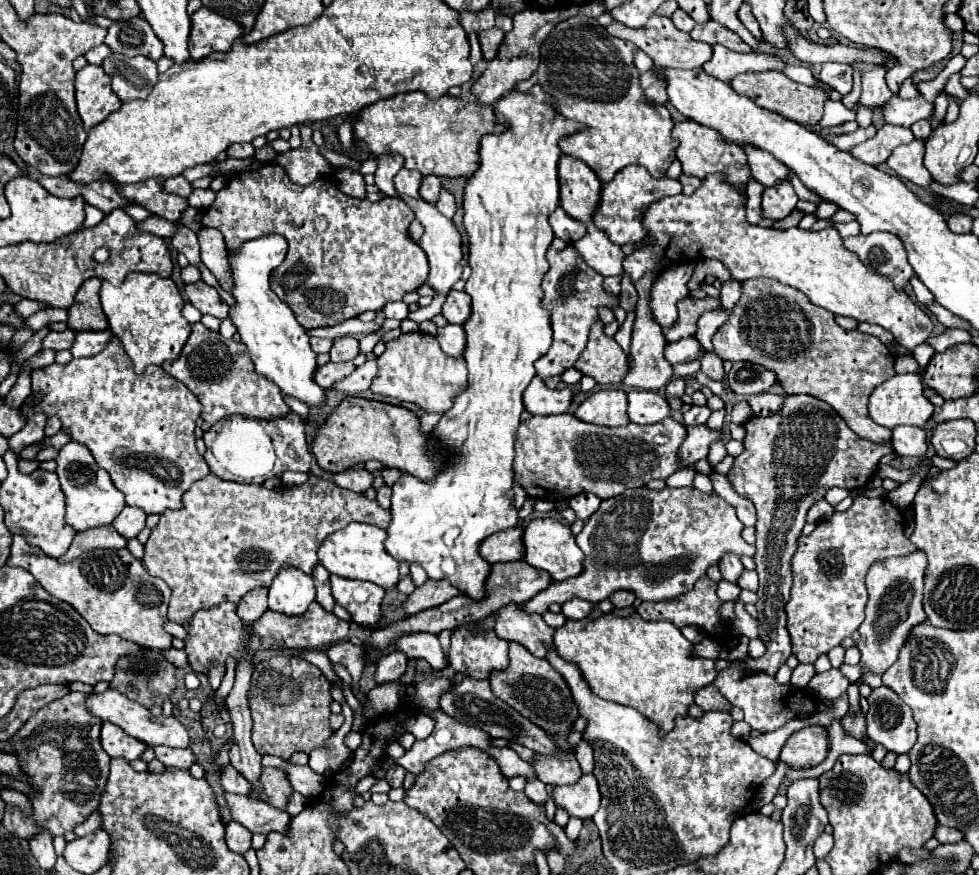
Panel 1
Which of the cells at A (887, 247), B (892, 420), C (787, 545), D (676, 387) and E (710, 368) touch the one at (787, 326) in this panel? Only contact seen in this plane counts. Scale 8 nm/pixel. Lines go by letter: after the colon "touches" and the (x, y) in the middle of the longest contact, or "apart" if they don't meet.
A: apart
B: touches (868, 404)
C: touches (839, 416)
D: apart
E: touches (718, 356)

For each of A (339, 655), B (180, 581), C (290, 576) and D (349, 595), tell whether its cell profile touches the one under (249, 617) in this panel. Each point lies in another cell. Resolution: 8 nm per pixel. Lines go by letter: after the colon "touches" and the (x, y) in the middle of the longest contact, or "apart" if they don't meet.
A: apart
B: touches (250, 591)
C: touches (266, 599)
D: apart

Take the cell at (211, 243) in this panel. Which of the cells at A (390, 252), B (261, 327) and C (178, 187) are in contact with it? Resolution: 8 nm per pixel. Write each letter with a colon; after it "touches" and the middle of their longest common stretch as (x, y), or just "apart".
A: touches (221, 234)
B: touches (229, 270)
C: apart

